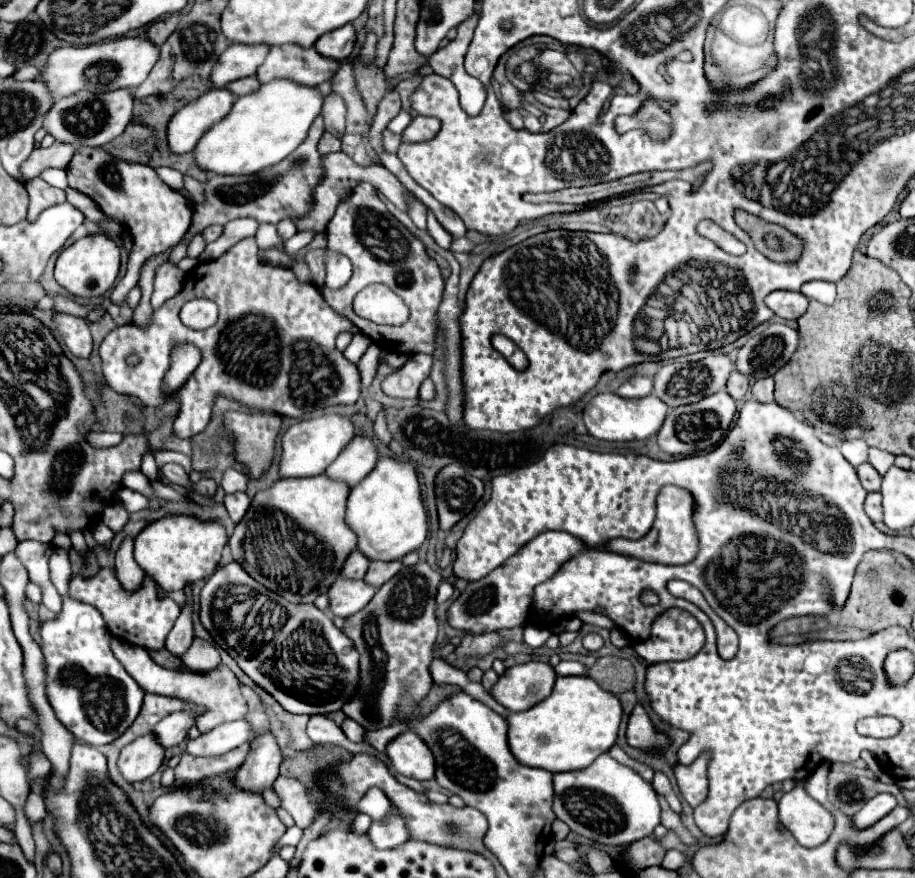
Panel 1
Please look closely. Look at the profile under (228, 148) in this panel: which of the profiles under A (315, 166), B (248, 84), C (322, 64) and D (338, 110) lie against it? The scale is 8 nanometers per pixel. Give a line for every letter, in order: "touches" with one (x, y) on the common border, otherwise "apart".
A: touches (273, 164)
B: touches (251, 92)
C: touches (289, 79)
D: touches (322, 105)

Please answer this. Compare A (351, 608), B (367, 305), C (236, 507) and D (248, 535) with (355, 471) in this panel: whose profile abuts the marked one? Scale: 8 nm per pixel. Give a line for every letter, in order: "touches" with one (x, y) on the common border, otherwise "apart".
A: apart
B: apart
C: apart
D: touches (338, 479)

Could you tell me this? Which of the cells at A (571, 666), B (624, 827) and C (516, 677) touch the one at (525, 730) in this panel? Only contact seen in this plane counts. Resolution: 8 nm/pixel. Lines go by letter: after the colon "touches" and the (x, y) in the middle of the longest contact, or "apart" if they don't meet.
A: touches (571, 675)
B: touches (583, 768)
C: touches (538, 701)

